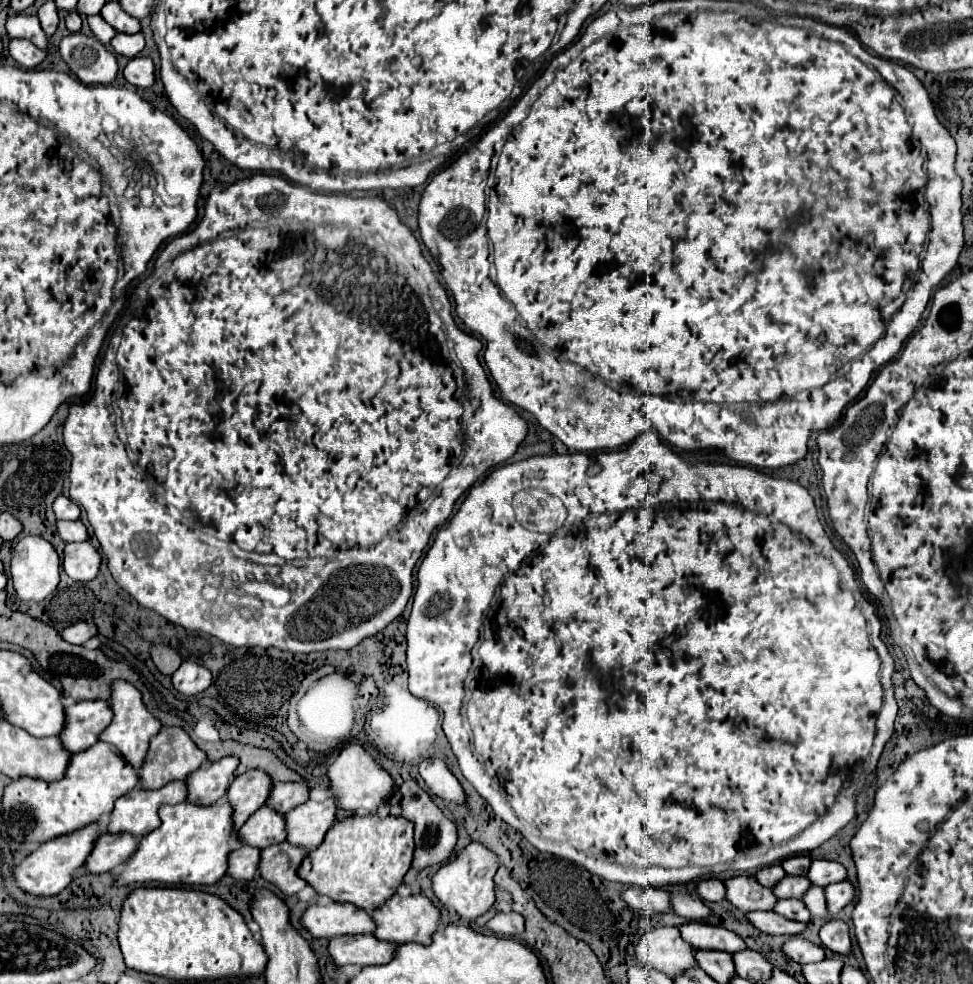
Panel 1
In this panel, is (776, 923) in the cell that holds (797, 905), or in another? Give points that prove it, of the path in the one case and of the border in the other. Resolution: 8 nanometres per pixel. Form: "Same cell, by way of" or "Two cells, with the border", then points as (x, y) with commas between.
Two cells, with the border (774, 911), (780, 914), (780, 916), (788, 918), (788, 920), (795, 920), (807, 923)

